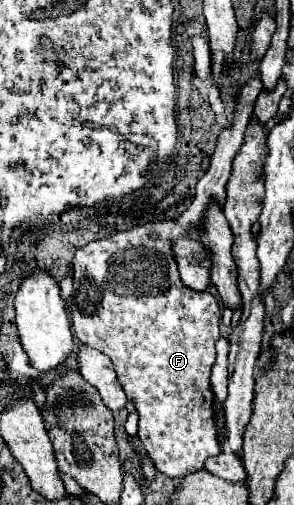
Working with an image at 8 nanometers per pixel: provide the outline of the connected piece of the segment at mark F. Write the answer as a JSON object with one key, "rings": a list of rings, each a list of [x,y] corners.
{"rings":[[[256,73],[242,87],[234,111],[234,123],[228,129],[222,129],[216,151],[210,161],[210,169],[204,173],[204,177],[200,177],[192,205],[178,219],[154,221],[108,235],[78,249],[74,257],[74,297],[70,301],[72,329],[84,345],[98,349],[100,353],[108,355],[114,363],[116,375],[126,391],[126,397],[134,401],[136,411],[140,415],[138,437],[144,449],[148,451],[148,457],[152,459],[154,467],[166,477],[182,479],[186,477],[186,473],[202,469],[208,457],[214,457],[222,451],[216,437],[214,395],[208,381],[210,367],[216,361],[214,343],[220,337],[220,307],[216,297],[208,291],[194,291],[182,283],[178,265],[174,261],[172,241],[178,237],[188,237],[192,231],[202,231],[202,209],[206,209],[206,201],[210,201],[210,197],[218,197],[218,201],[224,201],[226,181],[232,171],[232,159],[244,141],[244,129],[250,121],[254,101],[260,91],[262,81],[258,81]]]}

